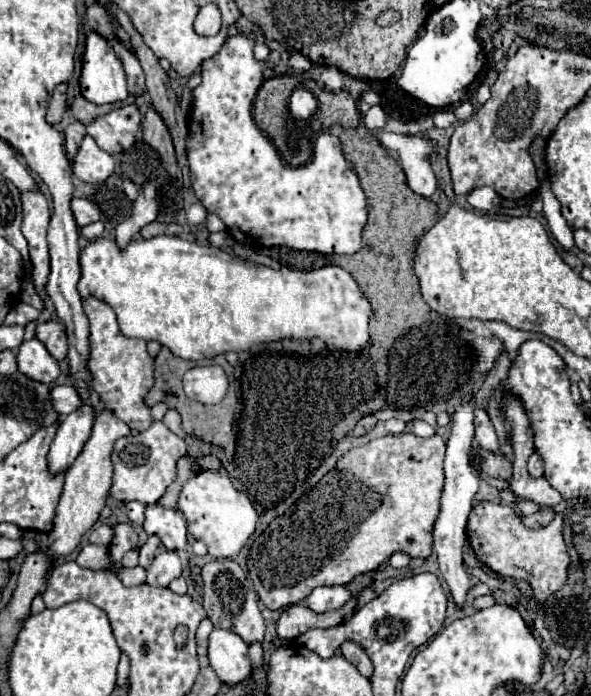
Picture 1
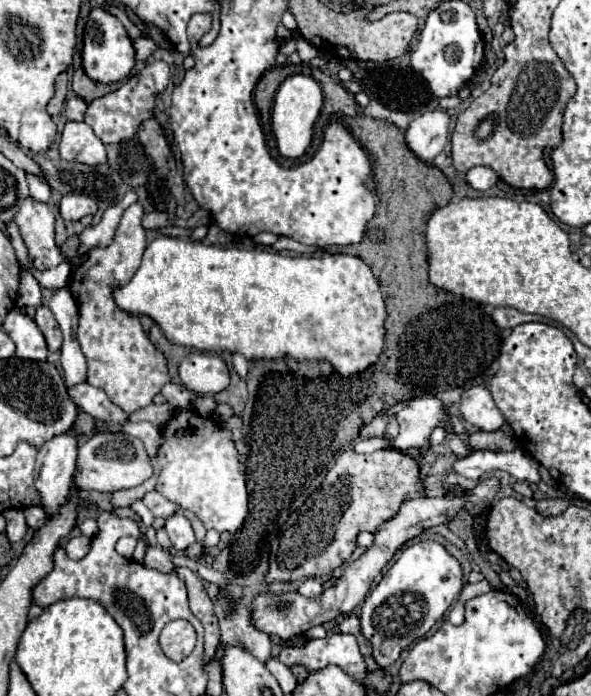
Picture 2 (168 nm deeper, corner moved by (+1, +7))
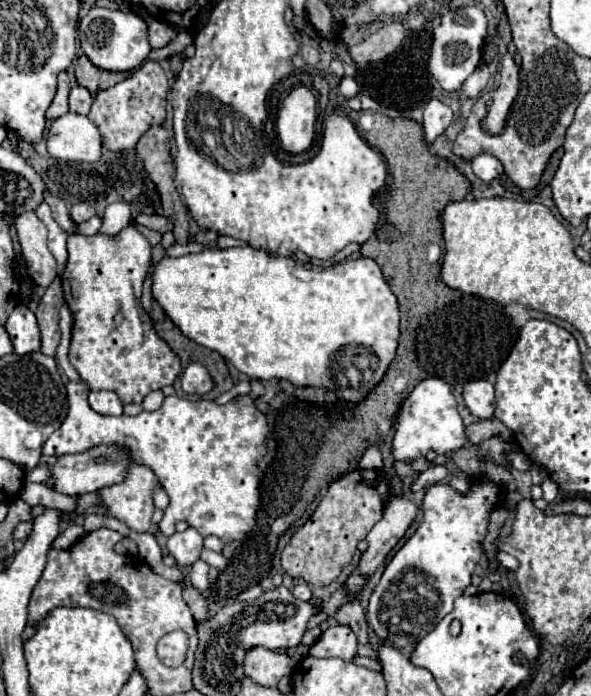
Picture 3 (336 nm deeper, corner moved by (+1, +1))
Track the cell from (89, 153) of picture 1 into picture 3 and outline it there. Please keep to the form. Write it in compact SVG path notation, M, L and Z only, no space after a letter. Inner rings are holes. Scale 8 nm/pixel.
M66 113L52 123L46 145L54 159L96 163L100 159L102 139L96 125L90 123L88 117Z

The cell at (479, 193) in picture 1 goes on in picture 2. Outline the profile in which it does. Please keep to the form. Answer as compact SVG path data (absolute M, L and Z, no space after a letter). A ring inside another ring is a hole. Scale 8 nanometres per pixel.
M476 165L468 171L468 183L476 189L476 191L486 191L490 189L494 183L498 181L498 175L486 167L486 165Z

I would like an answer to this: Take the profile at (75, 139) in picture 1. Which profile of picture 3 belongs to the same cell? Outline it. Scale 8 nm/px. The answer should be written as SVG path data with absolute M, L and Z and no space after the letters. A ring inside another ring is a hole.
M76 85L70 91L70 111L78 113L78 115L88 115L90 113L90 105L92 105L92 95L84 87Z

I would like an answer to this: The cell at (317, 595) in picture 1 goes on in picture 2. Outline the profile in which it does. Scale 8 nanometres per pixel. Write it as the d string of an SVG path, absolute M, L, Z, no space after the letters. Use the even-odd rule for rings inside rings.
M304 579L298 587L298 593L304 597L318 597L322 593L322 583L318 579Z

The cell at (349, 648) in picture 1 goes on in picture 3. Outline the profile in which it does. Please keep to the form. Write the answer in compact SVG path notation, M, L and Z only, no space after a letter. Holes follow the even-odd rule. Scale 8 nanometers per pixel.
M354 599L346 605L342 605L336 613L336 621L340 625L350 625L350 629L356 633L358 641L362 645L370 643L370 633L368 633L368 623L366 623L366 613L364 609L360 607L360 603Z

